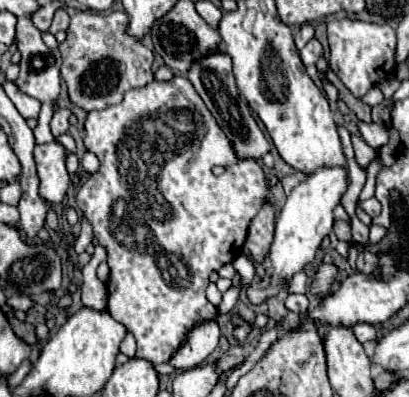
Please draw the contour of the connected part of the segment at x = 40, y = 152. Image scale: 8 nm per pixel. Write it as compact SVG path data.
M57 141L37 145L33 151L39 177L39 195L47 203L61 203L67 187L71 185L71 177L65 169L65 155L65 147L61 147Z

